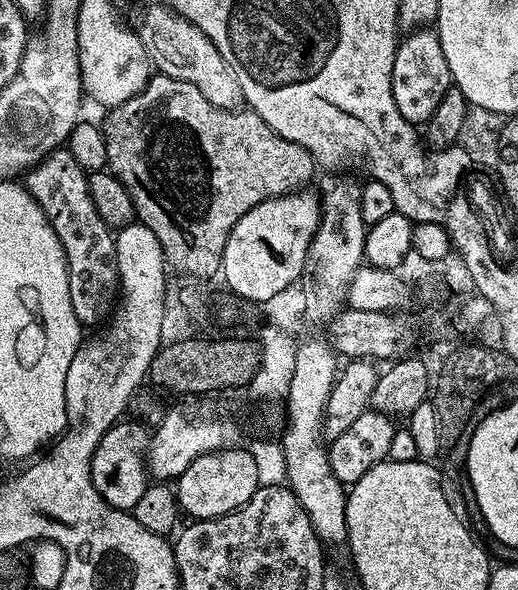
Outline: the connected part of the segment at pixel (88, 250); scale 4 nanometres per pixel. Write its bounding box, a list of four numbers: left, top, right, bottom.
[26,147,120,327]

